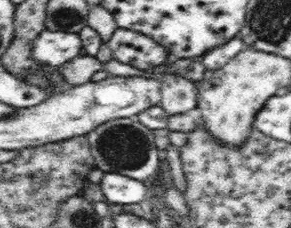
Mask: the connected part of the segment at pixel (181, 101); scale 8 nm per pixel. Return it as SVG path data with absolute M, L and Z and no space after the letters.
M164 73L160 78L161 101L159 105L169 114L184 114L196 109L197 83L175 74Z

